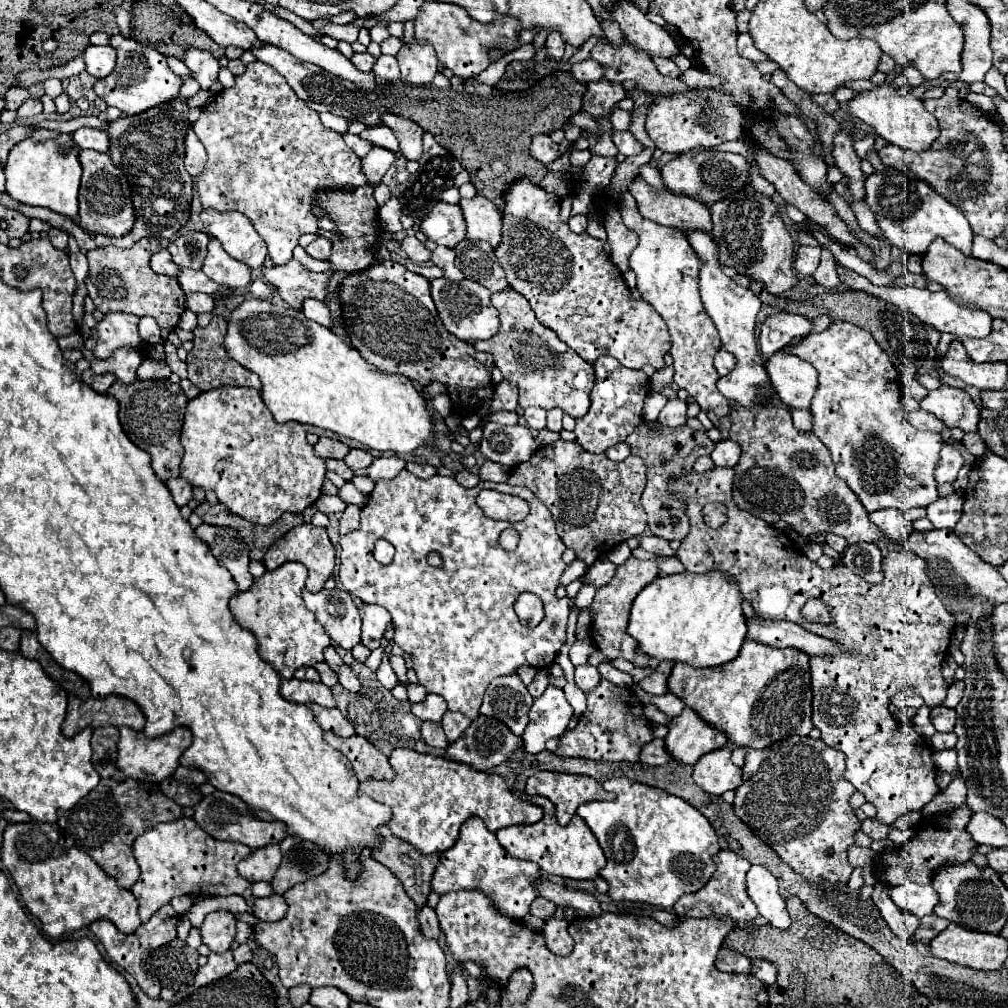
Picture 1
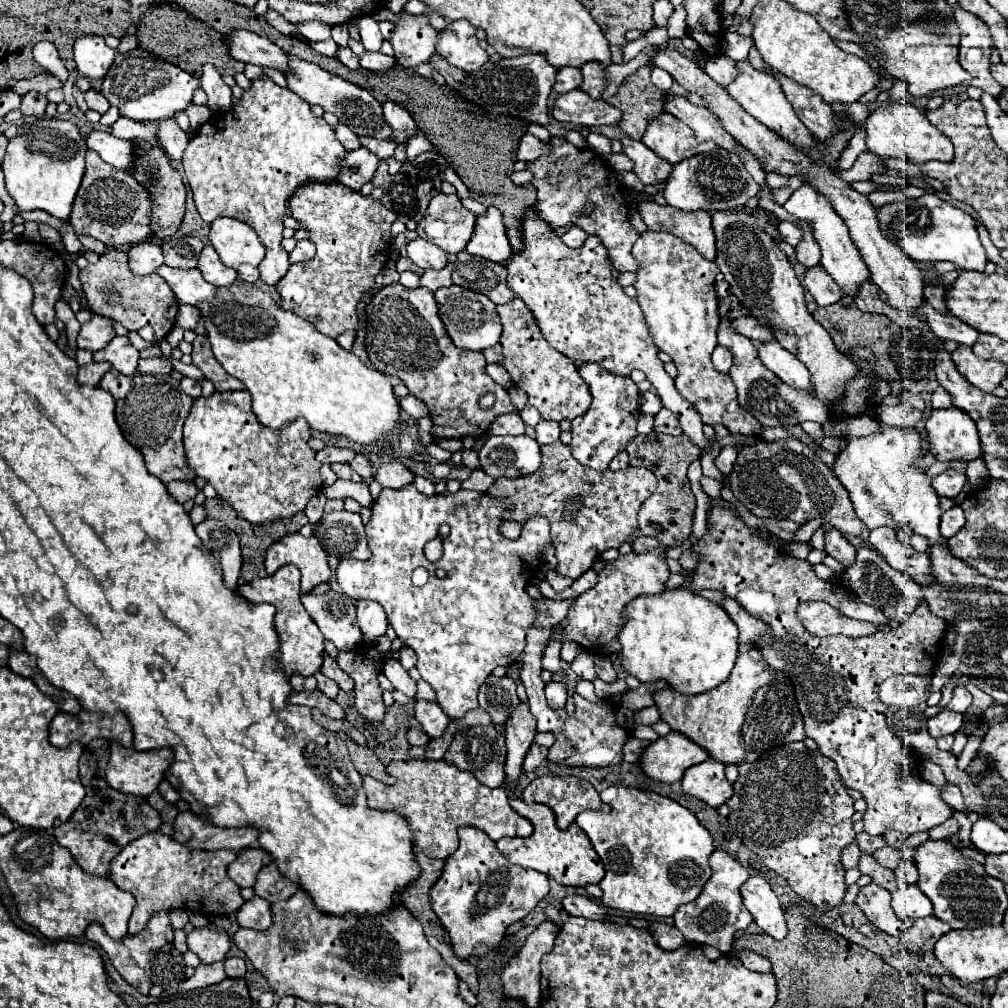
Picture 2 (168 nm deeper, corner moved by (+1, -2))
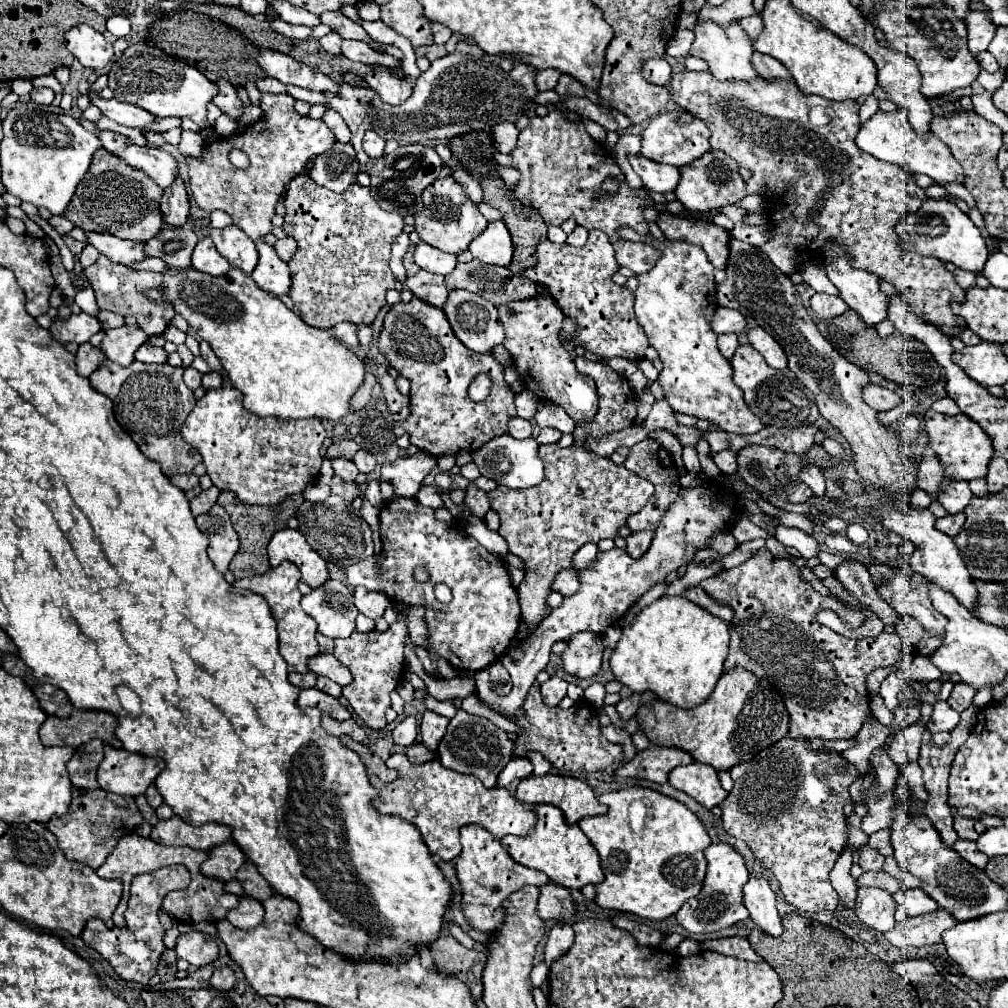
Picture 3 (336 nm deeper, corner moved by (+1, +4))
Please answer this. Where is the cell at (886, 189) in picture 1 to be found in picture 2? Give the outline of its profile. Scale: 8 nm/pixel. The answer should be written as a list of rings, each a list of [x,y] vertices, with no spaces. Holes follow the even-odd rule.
[[[924,193],[918,199],[894,201],[878,207],[876,215],[880,221],[880,231],[886,235],[886,239],[900,245],[908,257],[928,263],[952,261],[958,269],[984,271],[988,257],[978,239],[974,219],[962,209],[942,201],[938,195]]]

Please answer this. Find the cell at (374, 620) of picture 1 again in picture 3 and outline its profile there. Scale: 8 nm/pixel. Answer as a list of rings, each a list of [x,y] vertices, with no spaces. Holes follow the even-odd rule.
[[[356,587],[354,589],[354,605],[366,617],[378,619],[378,617],[382,617],[384,609],[390,605],[390,599],[378,591],[368,591],[368,589]]]

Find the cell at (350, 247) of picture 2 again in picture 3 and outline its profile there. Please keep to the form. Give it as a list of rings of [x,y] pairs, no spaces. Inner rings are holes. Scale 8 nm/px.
[[[306,175],[294,177],[284,195],[284,233],[296,239],[298,249],[294,257],[288,261],[292,273],[290,299],[298,311],[298,315],[312,327],[332,329],[336,323],[372,323],[378,311],[386,303],[386,291],[394,289],[396,277],[390,271],[388,259],[394,239],[402,233],[402,217],[398,213],[388,213],[378,207],[374,197],[370,195],[370,187],[362,187],[352,183],[344,193],[330,193],[330,189],[322,189],[314,185]]]

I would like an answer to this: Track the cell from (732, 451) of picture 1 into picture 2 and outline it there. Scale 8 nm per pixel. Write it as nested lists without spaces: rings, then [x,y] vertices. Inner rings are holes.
[[[726,445],[722,447],[722,451],[718,453],[716,457],[716,467],[724,473],[724,475],[730,475],[734,463],[736,463],[736,457],[738,457],[738,451],[732,447],[732,445]]]

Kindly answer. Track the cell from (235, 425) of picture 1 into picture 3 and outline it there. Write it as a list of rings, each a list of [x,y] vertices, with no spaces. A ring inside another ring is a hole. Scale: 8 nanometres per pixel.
[[[234,387],[208,389],[186,417],[182,437],[204,457],[206,473],[222,491],[234,491],[248,505],[276,505],[290,493],[302,493],[320,473],[320,445],[326,429],[320,419],[256,417],[242,405]]]

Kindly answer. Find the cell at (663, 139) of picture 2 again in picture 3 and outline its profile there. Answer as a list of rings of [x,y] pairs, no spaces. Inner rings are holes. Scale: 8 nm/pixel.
[[[674,109],[674,111],[660,113],[650,121],[650,125],[642,135],[640,153],[656,163],[684,167],[710,151],[710,143],[706,143],[706,137],[710,137],[710,133],[706,133],[706,127],[700,121],[690,121],[686,113],[678,113],[678,109]]]

